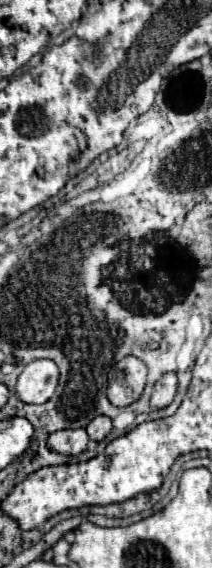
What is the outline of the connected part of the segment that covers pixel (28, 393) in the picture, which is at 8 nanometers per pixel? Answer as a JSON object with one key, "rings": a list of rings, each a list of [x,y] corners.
{"rings":[[[36,359],[20,373],[16,395],[24,403],[46,403],[54,395],[58,377],[58,365],[52,359]]]}

